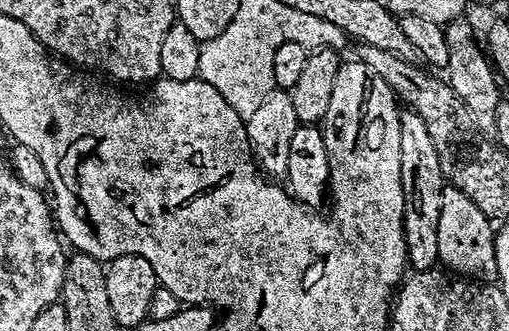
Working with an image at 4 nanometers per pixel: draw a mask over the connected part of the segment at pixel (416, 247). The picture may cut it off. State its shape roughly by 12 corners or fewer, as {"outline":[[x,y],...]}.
{"outline":[[399,111],[406,262],[439,263],[444,181],[424,120]]}

